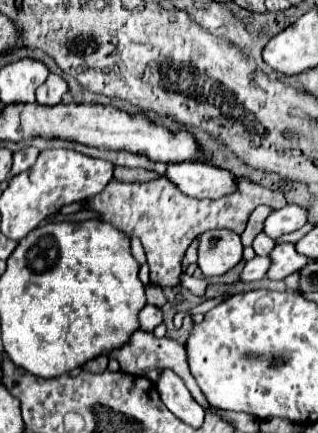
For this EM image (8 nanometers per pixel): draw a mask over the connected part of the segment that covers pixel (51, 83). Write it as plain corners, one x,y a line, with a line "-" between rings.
49,75
41,87
37,87
37,103
39,105
57,105
63,95
69,91
65,79
61,75

